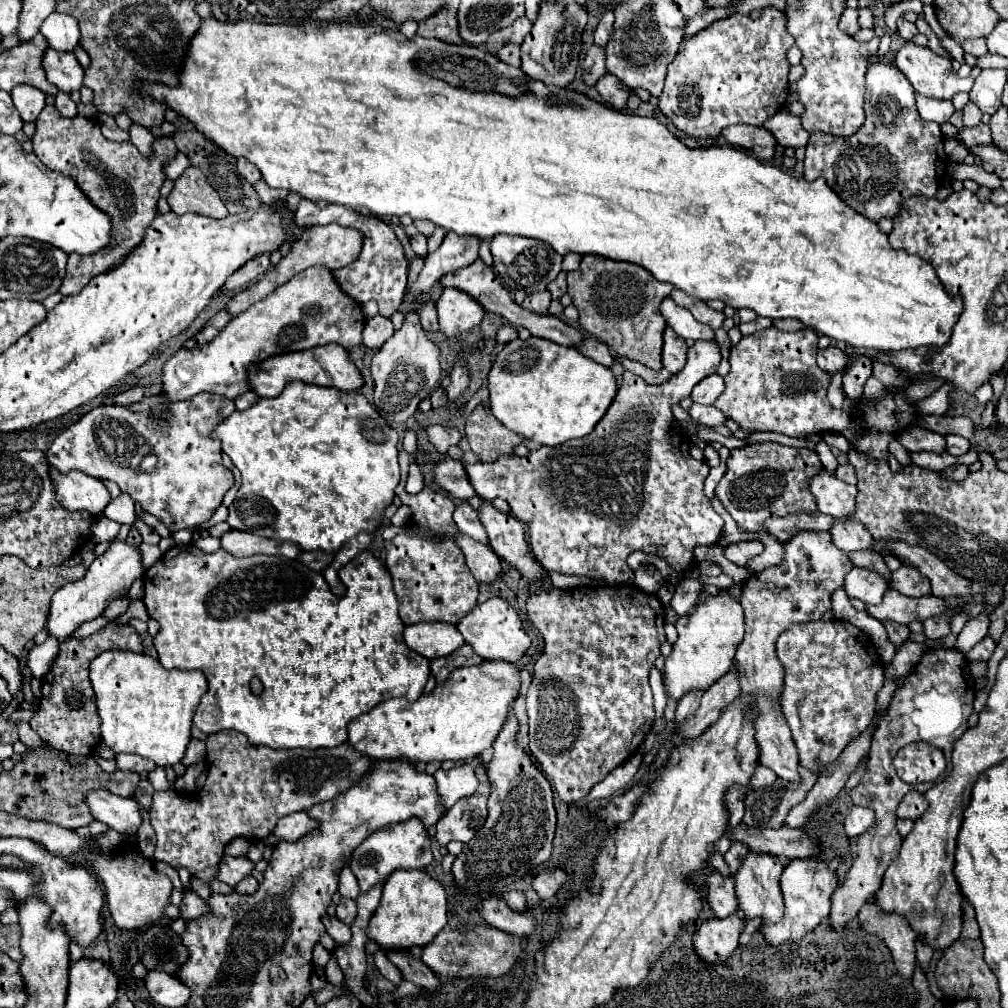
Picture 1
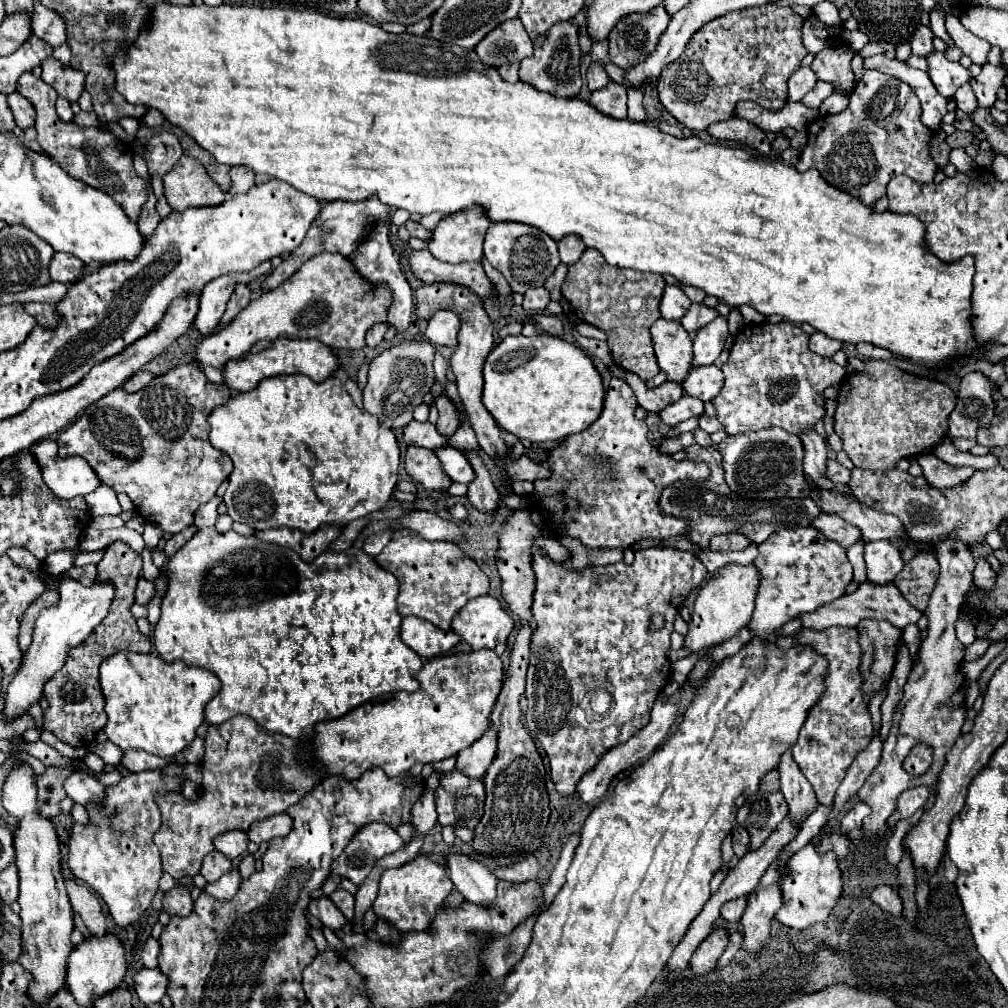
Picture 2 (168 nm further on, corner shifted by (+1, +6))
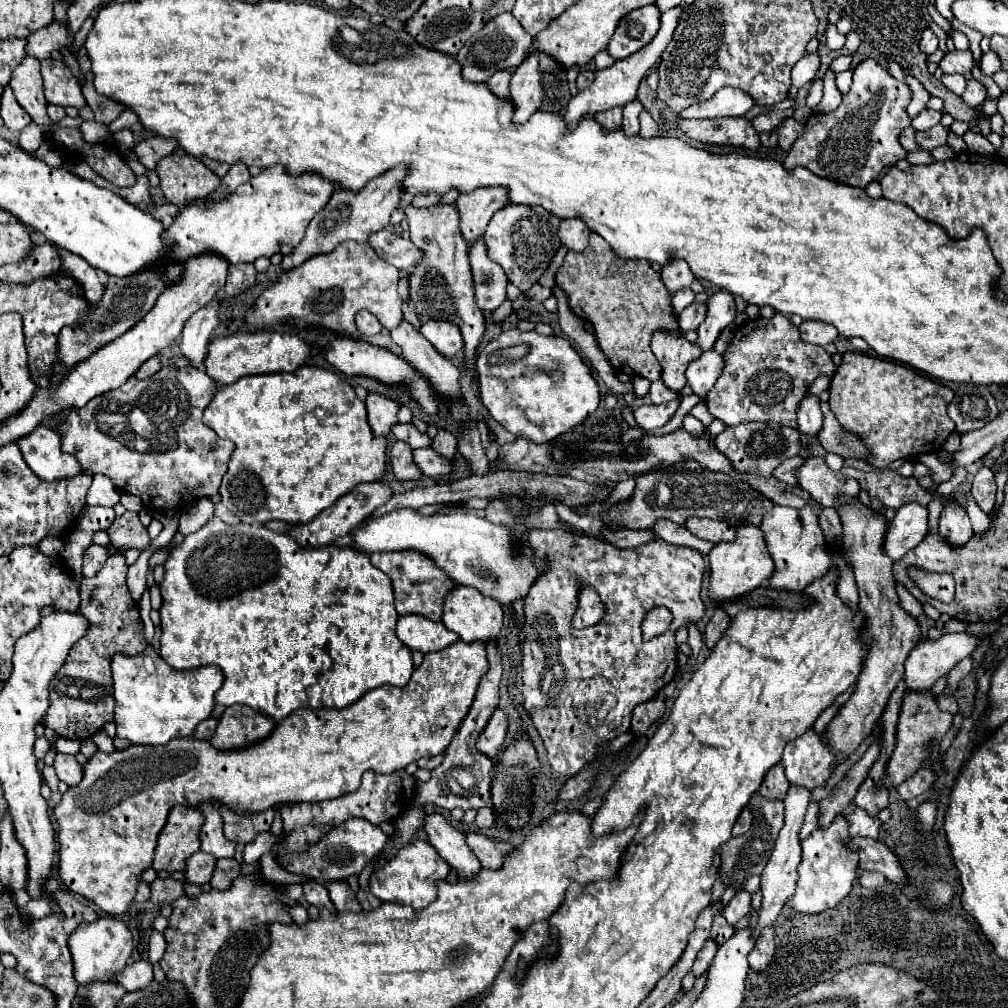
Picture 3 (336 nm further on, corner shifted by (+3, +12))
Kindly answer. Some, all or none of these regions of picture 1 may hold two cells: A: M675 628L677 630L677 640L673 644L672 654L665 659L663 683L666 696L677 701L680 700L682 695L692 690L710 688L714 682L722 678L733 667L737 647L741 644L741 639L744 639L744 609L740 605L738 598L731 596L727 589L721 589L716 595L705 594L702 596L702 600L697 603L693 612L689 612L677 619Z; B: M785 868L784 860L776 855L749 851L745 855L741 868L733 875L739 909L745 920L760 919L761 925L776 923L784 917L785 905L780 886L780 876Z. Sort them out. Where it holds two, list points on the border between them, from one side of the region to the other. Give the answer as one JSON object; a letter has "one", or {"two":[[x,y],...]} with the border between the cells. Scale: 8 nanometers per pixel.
{"A":"one","B":"one"}

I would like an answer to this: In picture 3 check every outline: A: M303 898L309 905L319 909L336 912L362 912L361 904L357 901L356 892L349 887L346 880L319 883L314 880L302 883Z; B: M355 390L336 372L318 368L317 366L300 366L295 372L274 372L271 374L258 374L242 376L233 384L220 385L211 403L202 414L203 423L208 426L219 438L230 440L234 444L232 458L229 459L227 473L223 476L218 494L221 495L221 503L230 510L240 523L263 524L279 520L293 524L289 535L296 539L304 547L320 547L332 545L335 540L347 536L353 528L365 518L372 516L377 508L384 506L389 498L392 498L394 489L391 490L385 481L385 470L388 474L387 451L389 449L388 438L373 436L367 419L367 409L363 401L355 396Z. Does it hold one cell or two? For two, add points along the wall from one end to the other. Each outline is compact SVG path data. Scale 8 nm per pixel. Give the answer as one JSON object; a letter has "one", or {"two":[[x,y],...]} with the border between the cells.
{"A":{"two":[[325,884],[330,901],[336,911]]},"B":{"two":[[384,480],[360,482],[309,521],[294,525]]}}

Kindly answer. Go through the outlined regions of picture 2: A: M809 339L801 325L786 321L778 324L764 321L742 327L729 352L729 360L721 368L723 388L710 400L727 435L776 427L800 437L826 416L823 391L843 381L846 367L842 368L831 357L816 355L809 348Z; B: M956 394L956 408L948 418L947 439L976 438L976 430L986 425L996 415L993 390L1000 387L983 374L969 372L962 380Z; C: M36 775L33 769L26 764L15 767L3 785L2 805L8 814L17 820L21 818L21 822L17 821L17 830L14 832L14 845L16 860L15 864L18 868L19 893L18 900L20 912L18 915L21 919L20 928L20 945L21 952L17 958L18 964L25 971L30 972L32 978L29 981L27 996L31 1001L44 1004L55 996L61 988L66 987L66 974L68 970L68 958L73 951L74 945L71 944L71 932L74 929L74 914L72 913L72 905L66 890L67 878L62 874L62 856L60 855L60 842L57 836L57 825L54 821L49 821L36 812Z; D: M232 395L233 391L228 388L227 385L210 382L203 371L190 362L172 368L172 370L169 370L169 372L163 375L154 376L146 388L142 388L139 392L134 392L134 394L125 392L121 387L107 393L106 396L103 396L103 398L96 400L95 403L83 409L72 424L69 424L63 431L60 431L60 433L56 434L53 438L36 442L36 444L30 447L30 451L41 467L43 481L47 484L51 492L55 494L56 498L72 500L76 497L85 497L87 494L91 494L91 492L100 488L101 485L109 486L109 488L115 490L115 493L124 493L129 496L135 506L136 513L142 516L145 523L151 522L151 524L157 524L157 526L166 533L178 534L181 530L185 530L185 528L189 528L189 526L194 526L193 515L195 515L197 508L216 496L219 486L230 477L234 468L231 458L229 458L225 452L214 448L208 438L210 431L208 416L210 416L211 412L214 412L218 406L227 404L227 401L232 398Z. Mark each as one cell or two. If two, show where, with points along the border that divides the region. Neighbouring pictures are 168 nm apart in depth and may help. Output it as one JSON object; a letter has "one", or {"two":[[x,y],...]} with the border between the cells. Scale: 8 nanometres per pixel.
{"A":"one","B":"one","C":"one","D":{"two":[[55,437],[58,454],[61,457],[70,455],[82,457],[102,484]]}}

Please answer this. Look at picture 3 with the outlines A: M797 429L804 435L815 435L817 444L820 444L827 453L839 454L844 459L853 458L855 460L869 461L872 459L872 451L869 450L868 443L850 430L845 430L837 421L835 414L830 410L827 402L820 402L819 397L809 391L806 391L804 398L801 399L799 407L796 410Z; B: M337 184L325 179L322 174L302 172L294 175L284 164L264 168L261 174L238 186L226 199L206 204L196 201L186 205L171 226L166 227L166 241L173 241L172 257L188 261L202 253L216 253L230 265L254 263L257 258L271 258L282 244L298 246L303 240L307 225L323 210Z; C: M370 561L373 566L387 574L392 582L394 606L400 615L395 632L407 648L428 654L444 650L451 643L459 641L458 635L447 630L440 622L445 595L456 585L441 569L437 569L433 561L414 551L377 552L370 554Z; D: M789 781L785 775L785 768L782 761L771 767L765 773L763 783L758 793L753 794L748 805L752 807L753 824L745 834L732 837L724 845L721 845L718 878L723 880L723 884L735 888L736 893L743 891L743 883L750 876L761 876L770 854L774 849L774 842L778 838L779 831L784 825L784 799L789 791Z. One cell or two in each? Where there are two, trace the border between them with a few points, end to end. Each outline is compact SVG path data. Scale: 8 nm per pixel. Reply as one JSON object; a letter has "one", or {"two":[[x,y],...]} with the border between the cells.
{"A":{"two":[[820,402],[819,408],[822,422],[815,435]]},"B":"one","C":{"two":[[400,616],[406,613],[416,613],[439,622]]},"D":{"two":[[757,793],[768,799],[780,799],[783,801]]}}

